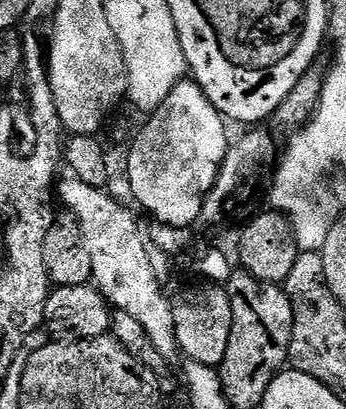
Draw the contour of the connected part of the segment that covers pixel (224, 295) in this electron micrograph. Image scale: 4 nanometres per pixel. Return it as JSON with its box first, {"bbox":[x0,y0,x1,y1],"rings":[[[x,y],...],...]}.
{"bbox":[171,281,231,368],"rings":[[[201,281],[198,287],[185,287],[171,299],[175,337],[180,354],[186,360],[220,368],[223,357],[227,357],[227,341],[231,341],[231,297],[222,284]]]}

